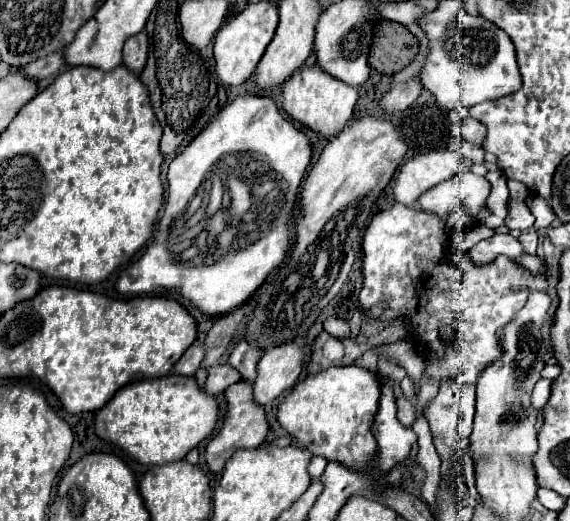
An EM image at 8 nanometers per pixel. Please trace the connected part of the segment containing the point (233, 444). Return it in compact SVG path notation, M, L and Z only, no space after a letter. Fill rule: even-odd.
M240 381L232 387L228 387L224 393L226 393L226 399L228 399L226 421L224 421L220 433L206 445L206 463L208 463L210 471L214 471L214 473L224 469L224 461L232 455L230 451L260 447L266 441L266 435L268 435L268 429L270 429L264 407L260 407L260 403L256 403L256 399L252 395L252 383L250 381Z

